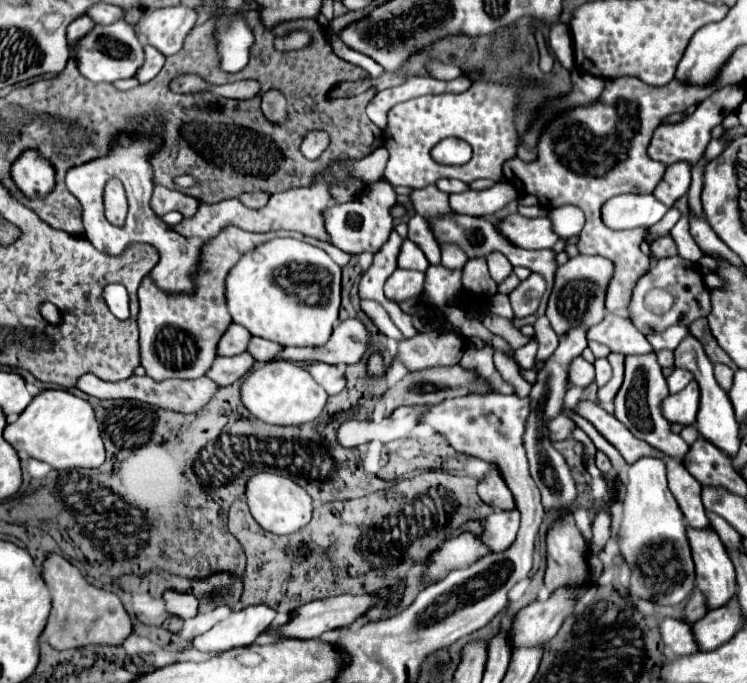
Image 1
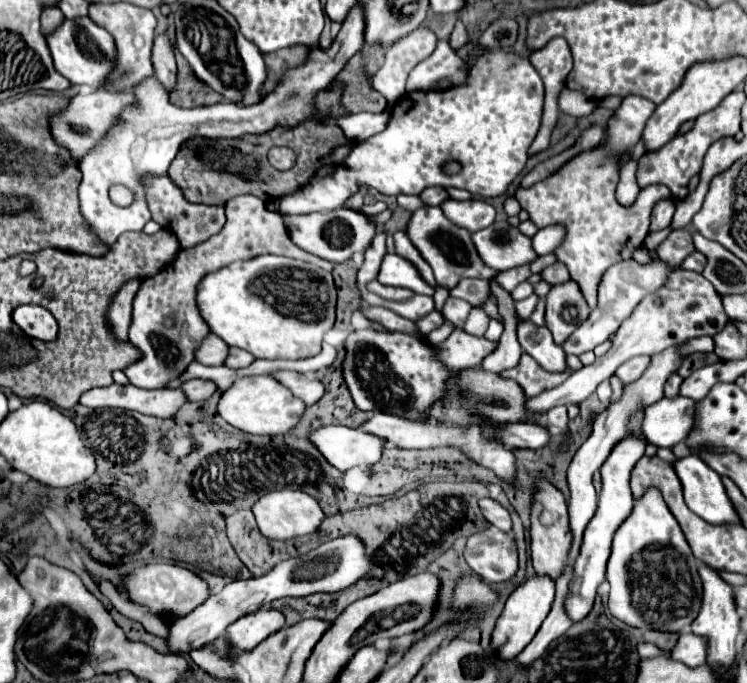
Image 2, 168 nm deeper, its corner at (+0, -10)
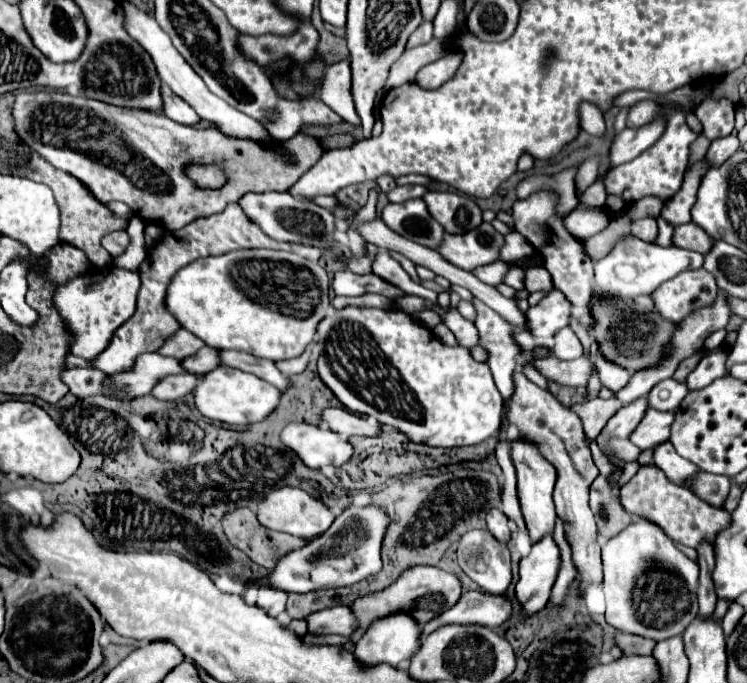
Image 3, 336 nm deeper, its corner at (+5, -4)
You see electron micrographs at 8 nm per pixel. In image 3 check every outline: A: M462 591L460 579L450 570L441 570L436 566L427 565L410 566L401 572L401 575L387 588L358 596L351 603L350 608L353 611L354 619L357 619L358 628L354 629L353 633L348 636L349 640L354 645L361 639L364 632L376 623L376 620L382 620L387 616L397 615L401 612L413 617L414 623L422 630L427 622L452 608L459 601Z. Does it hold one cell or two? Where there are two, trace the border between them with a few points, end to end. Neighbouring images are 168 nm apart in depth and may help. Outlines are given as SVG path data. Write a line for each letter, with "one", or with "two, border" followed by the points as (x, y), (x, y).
A: one

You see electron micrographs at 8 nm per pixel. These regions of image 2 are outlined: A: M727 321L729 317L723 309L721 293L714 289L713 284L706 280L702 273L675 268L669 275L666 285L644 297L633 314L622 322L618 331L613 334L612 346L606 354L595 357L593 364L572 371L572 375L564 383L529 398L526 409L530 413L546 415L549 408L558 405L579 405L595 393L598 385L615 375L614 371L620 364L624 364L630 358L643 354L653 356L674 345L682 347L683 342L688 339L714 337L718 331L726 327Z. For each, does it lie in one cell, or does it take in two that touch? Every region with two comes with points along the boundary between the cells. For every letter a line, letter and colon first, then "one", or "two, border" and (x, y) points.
A: one

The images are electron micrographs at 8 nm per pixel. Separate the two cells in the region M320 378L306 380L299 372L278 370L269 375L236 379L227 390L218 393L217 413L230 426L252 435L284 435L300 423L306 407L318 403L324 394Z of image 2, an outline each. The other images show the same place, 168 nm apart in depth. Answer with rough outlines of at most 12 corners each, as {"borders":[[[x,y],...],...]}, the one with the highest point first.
{"borders":[[[287,370],[270,373],[306,407],[318,403],[325,391],[318,377]],[[269,375],[236,379],[217,413],[252,435],[284,435],[306,405]]]}

